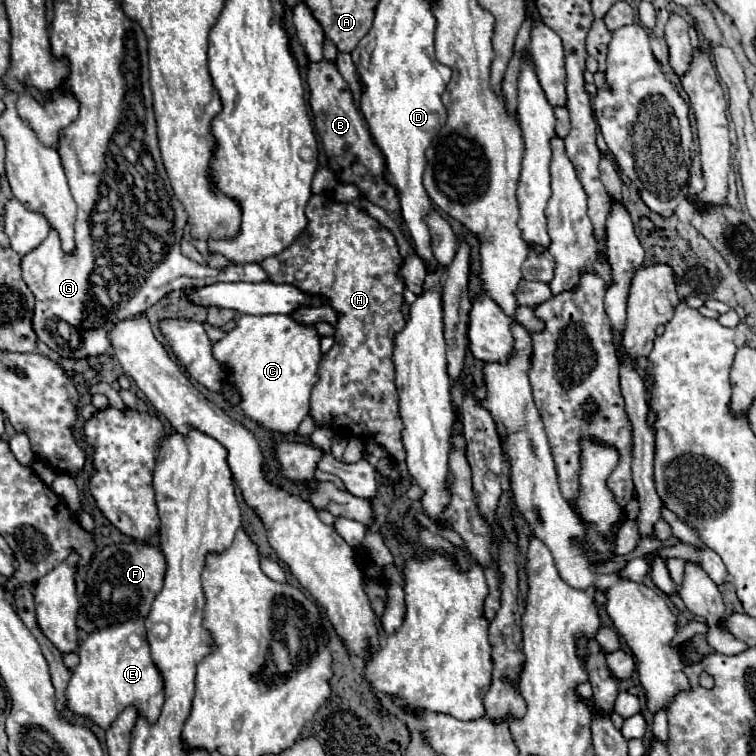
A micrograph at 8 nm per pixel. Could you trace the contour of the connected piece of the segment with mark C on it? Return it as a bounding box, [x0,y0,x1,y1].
[213,314,319,434]

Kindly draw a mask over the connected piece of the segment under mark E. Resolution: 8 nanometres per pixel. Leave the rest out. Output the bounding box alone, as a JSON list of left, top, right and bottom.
[65,622,163,730]

